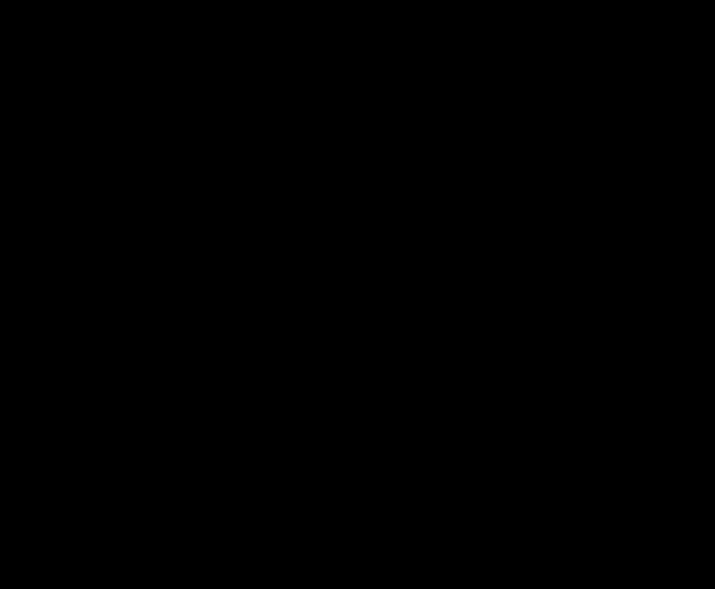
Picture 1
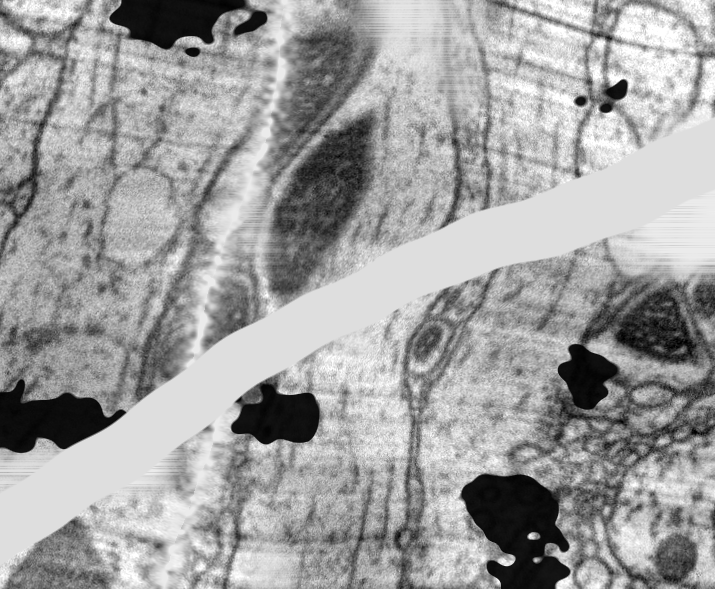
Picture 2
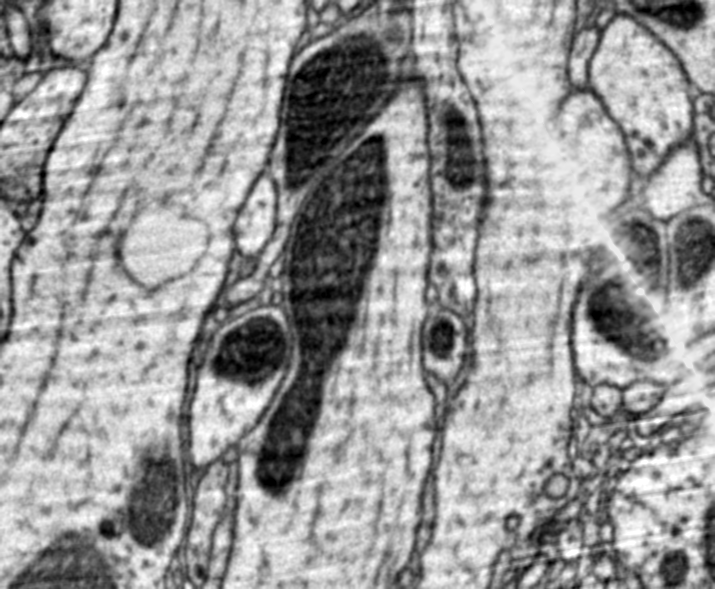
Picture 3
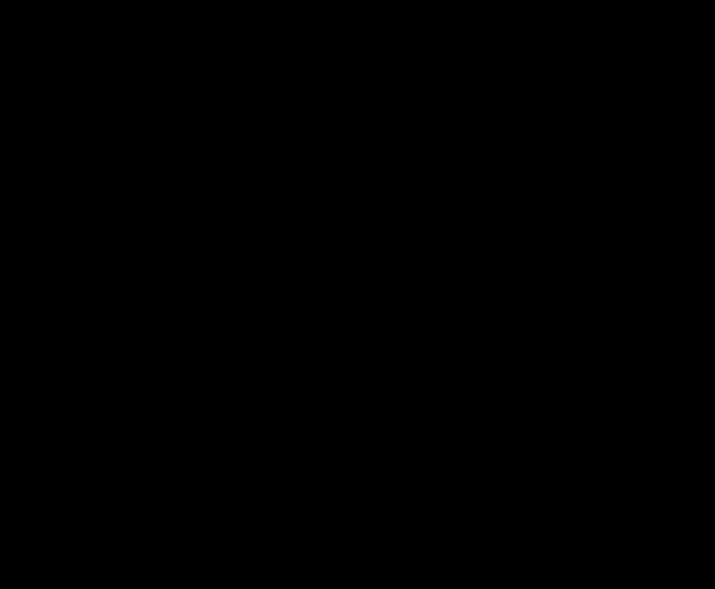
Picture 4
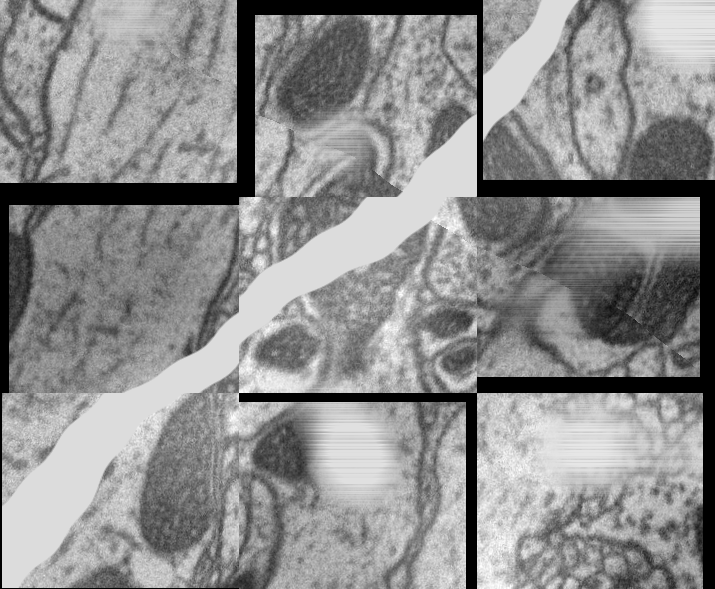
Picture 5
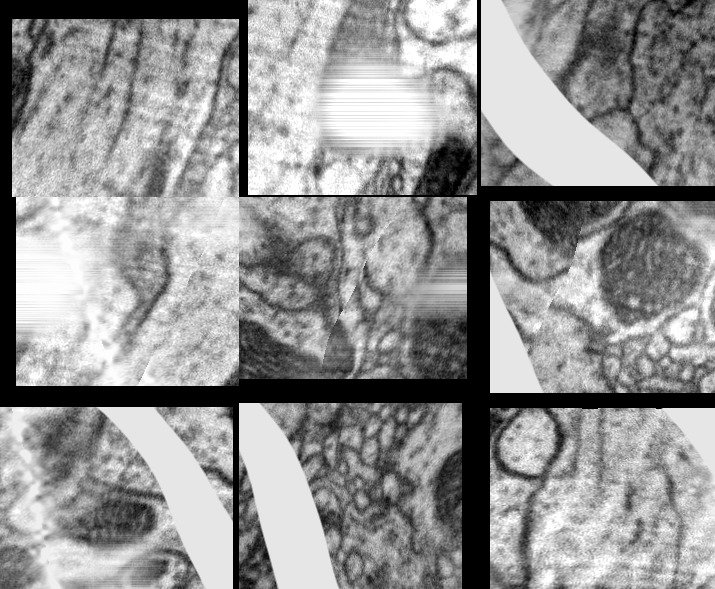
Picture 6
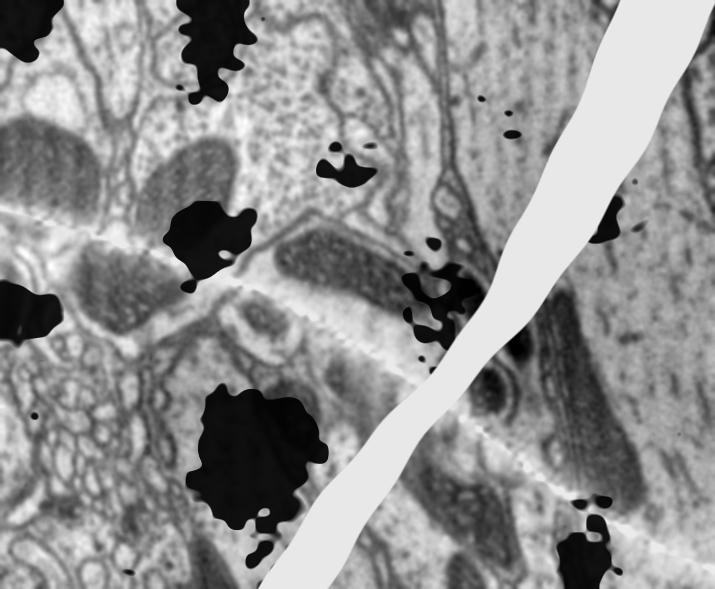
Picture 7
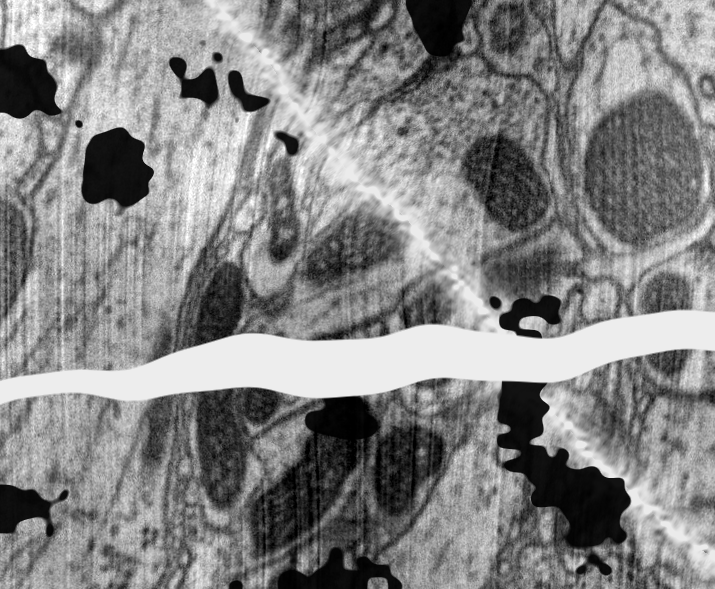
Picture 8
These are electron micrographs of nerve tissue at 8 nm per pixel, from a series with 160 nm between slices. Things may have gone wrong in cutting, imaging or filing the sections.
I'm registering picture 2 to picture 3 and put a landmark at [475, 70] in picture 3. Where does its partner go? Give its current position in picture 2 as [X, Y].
[487, 21]

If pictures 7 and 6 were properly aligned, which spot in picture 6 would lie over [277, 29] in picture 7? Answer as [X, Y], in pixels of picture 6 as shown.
[692, 17]

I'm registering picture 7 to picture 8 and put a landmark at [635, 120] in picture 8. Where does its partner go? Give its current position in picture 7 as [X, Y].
[49, 146]

